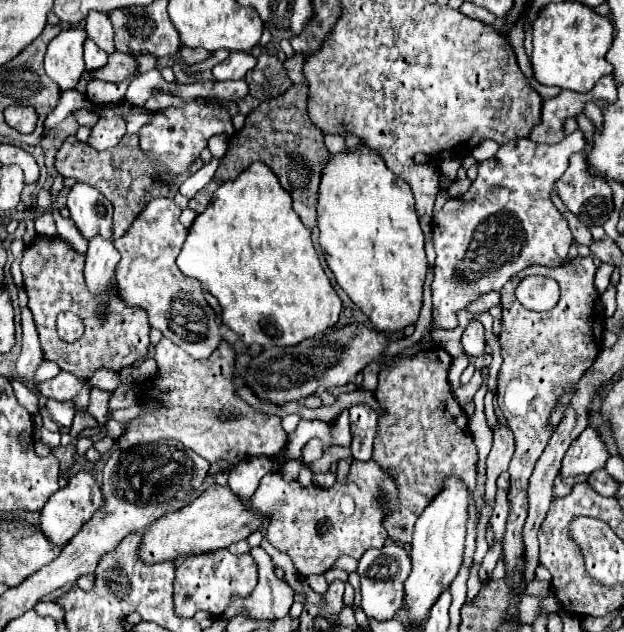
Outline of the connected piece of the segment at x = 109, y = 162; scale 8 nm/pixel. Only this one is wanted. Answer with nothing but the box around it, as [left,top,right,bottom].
[56,134,180,238]

